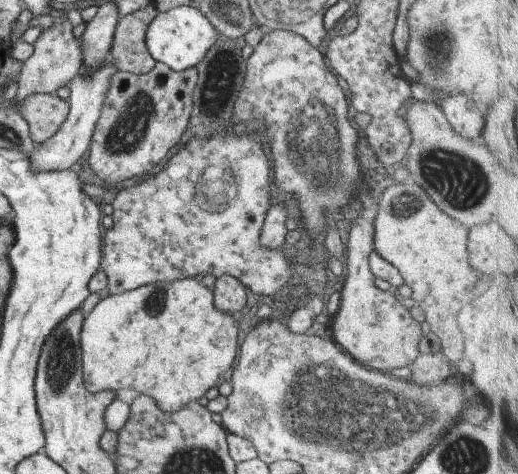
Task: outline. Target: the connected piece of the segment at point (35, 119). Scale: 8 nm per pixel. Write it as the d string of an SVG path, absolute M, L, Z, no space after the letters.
M33 94L20 103L18 113L28 122L29 136L33 142L43 144L66 121L69 105L57 94Z

